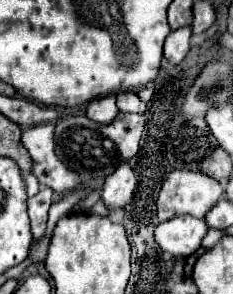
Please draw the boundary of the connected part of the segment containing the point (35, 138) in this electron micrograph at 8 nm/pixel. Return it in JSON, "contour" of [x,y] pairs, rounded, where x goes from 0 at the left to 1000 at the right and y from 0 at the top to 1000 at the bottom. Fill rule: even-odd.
{"contour":[[[227,418],[150,425],[107,439],[90,473],[142,541],[142,595],[167,609],[167,622],[219,636],[253,663],[279,663],[356,636],[356,616],[339,588],[296,575],[236,520],[227,446]]]}

